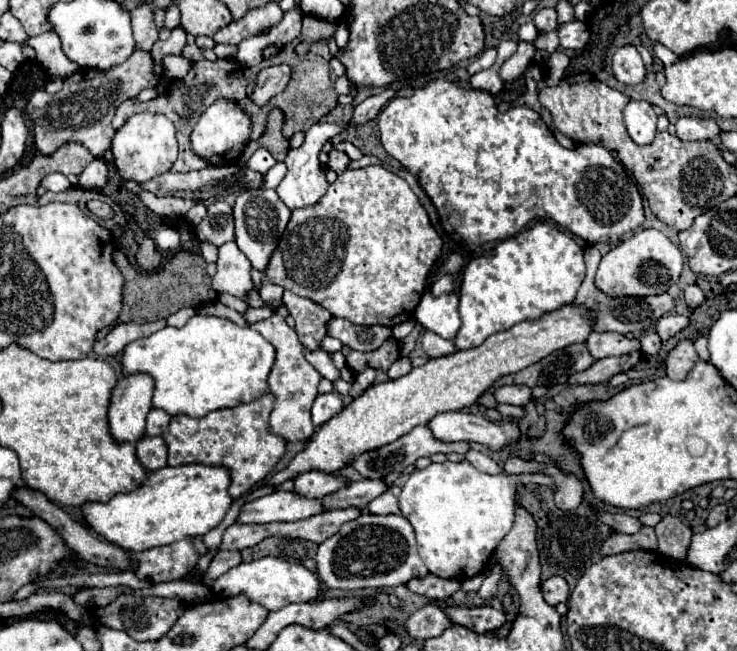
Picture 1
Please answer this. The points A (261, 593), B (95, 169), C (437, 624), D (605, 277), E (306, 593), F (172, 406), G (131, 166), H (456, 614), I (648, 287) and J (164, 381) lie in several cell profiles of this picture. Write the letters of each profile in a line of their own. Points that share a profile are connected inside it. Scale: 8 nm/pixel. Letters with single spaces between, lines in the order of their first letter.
A E
B
C
D I
F J
G
H

